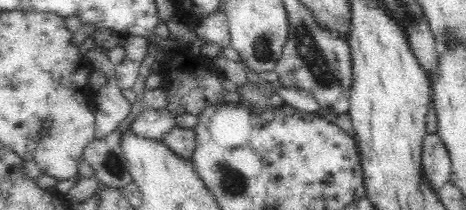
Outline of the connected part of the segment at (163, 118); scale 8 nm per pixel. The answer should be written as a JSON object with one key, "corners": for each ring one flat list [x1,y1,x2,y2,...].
{"corners":[[144,108,130,123,129,131,133,132,134,136,141,136,148,140,160,140,174,127,176,127,175,116,166,109]]}

